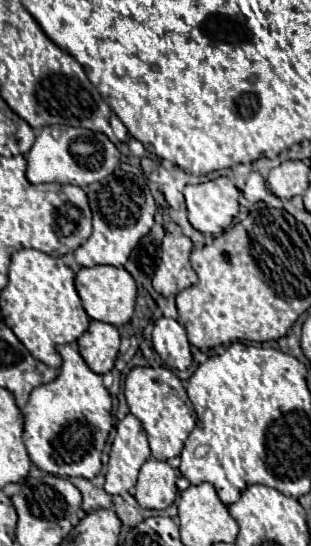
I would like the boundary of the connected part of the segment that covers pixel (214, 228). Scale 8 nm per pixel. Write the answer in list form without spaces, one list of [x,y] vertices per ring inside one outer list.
[[[219,177],[199,185],[187,185],[183,195],[189,211],[189,223],[211,235],[221,235],[239,213],[241,191],[229,177]]]

